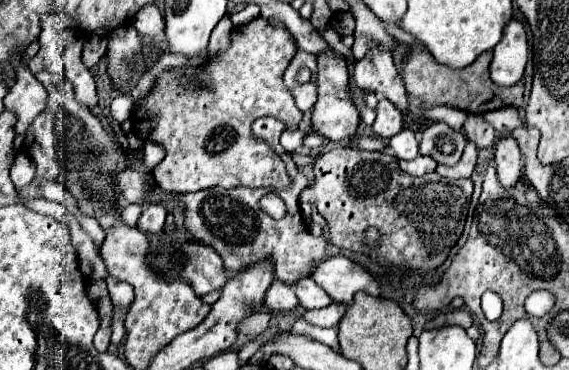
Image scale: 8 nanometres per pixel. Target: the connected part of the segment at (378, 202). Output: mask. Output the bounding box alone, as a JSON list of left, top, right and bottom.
[300,146,472,272]

